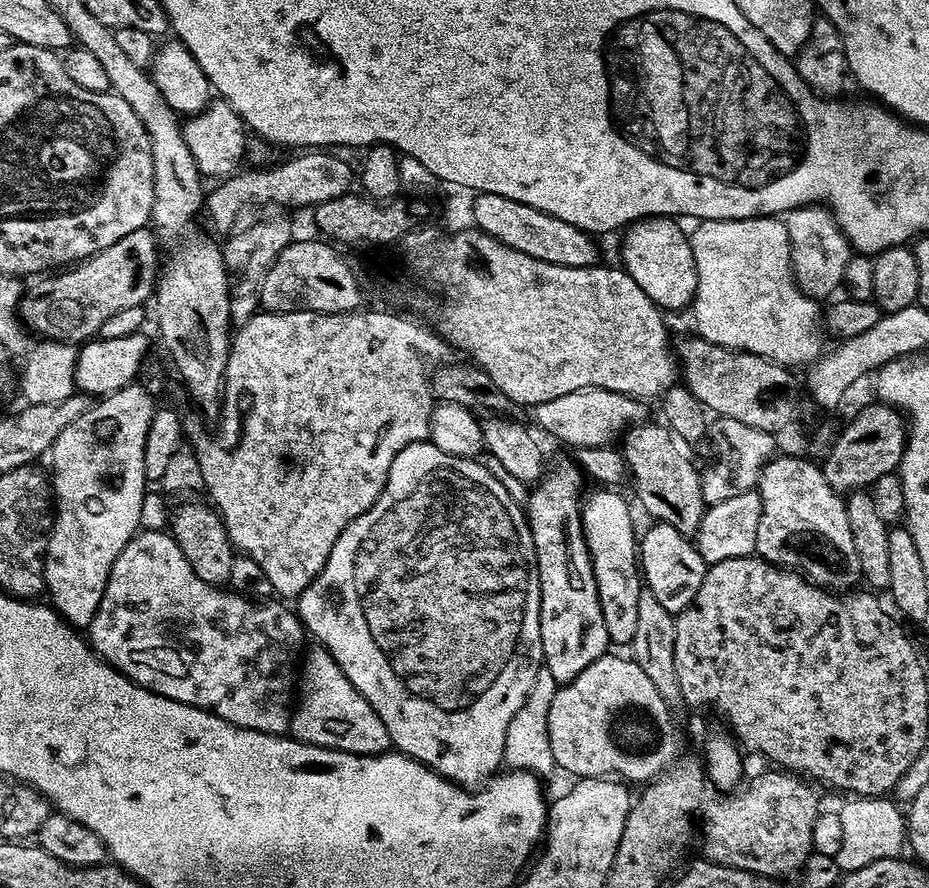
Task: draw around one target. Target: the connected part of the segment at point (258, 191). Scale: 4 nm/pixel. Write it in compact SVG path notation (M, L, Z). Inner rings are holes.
M304 150L293 160L284 160L273 168L252 168L249 172L237 171L235 174L221 179L220 184L206 196L206 216L218 231L228 234L237 227L236 219L243 208L251 204L264 204L273 200L280 208L308 208L330 202L330 198L338 198L349 191L354 184L354 168L332 150Z

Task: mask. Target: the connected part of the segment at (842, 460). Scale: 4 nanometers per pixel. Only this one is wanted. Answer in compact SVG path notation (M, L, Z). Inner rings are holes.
M875 403L866 405L852 421L843 425L830 456L822 461L826 482L830 482L836 492L848 494L853 490L867 489L875 480L896 472L900 467L910 431L906 417L890 404Z

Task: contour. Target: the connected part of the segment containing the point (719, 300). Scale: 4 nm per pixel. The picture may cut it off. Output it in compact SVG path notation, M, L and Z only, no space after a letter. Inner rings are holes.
M755 216L749 220L702 220L695 226L696 229L691 229L690 239L698 282L690 312L696 315L695 331L700 339L731 348L733 352L764 356L789 370L803 369L819 360L822 355L822 308L796 285L792 277L790 238L784 223L770 216Z

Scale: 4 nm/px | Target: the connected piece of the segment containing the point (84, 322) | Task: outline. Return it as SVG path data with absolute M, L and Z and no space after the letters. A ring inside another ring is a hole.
M148 226L139 228L87 260L29 283L20 298L18 316L37 337L87 342L99 333L106 318L120 310L147 305L153 299L161 267L162 252L155 231Z

